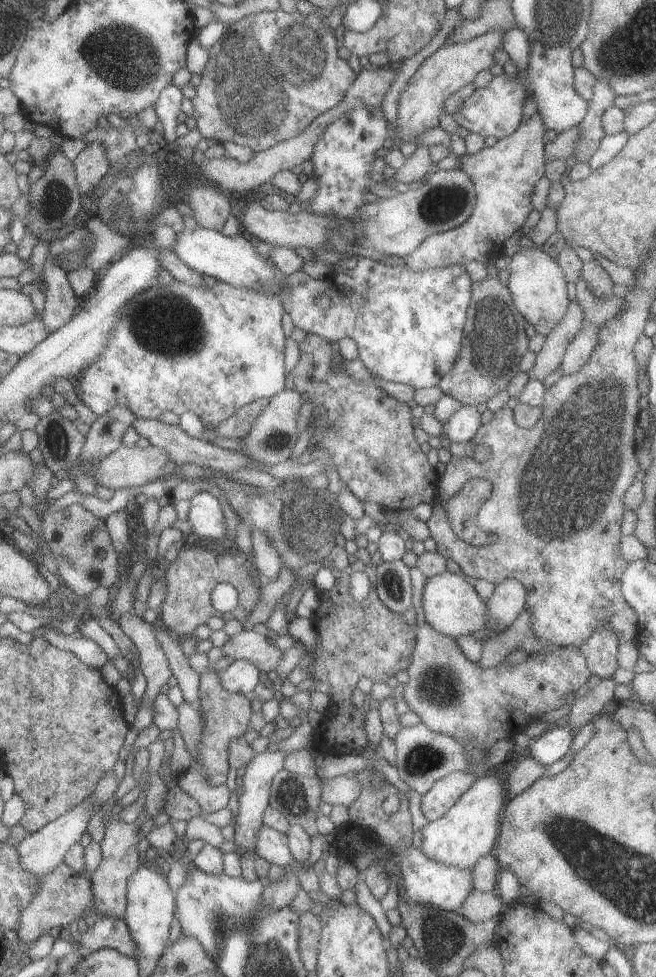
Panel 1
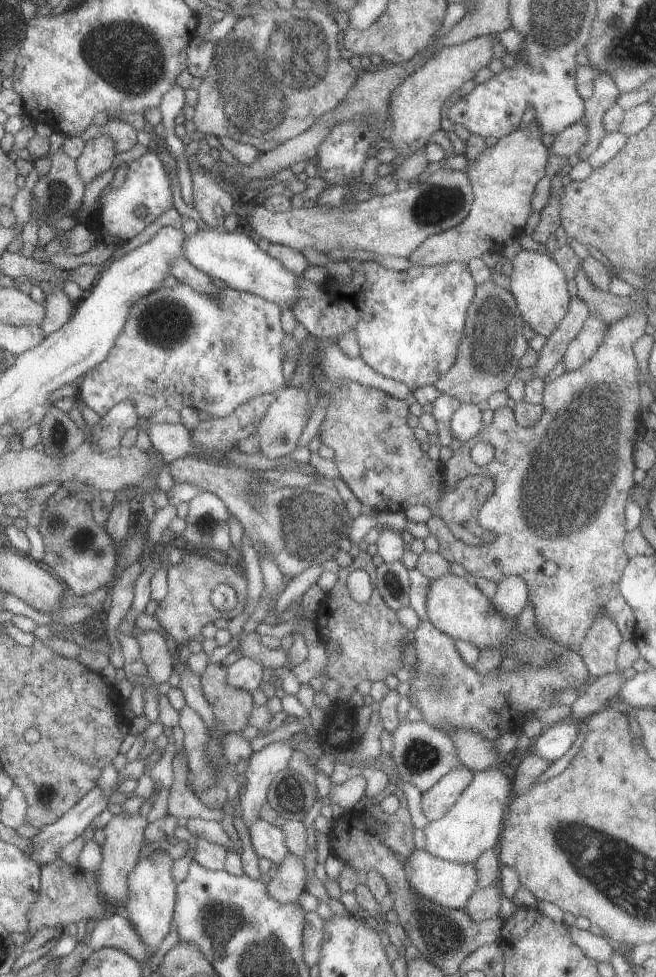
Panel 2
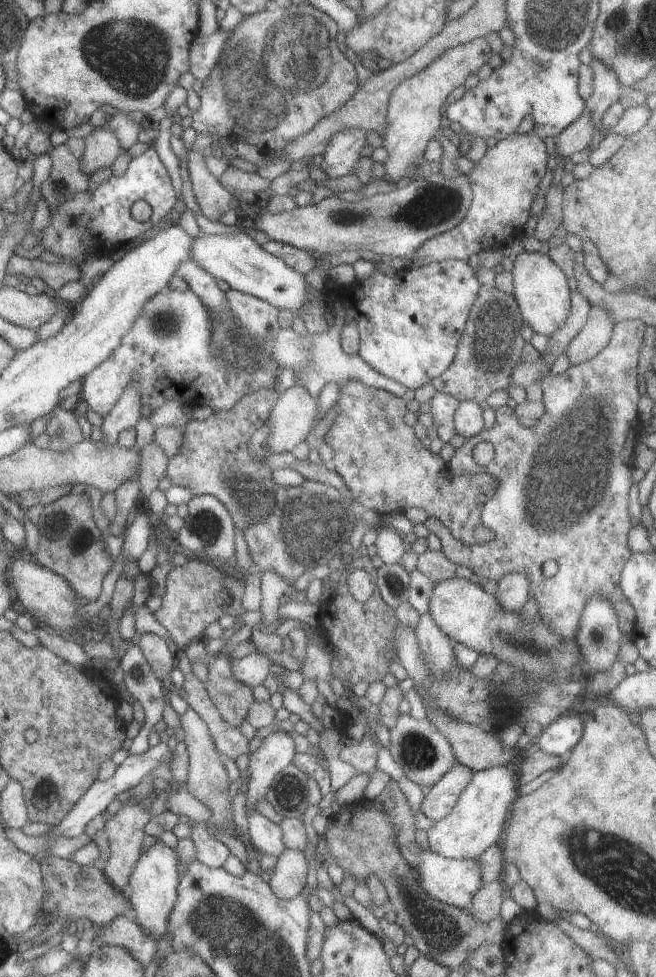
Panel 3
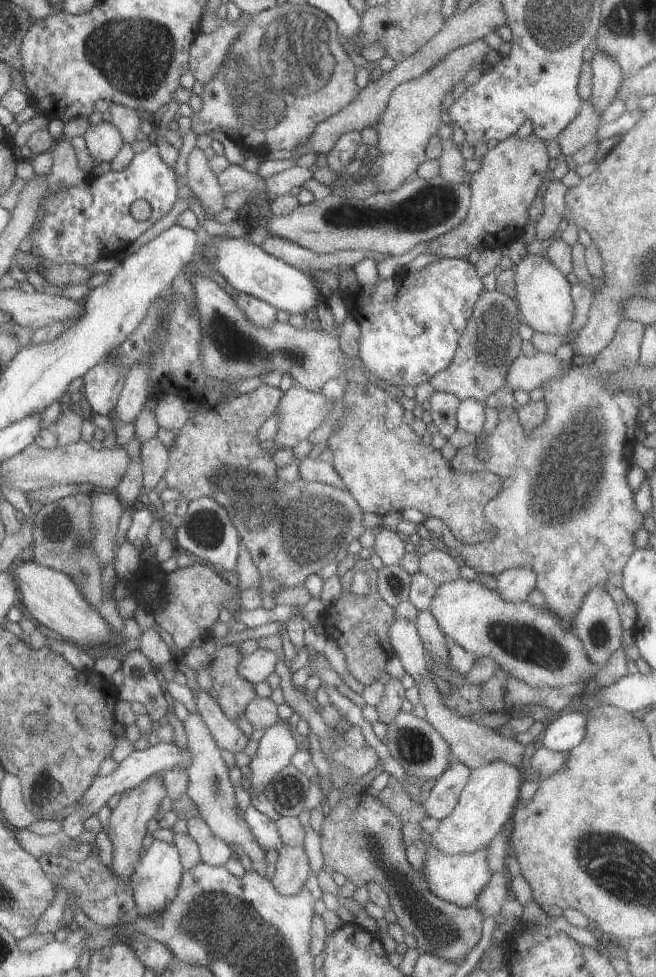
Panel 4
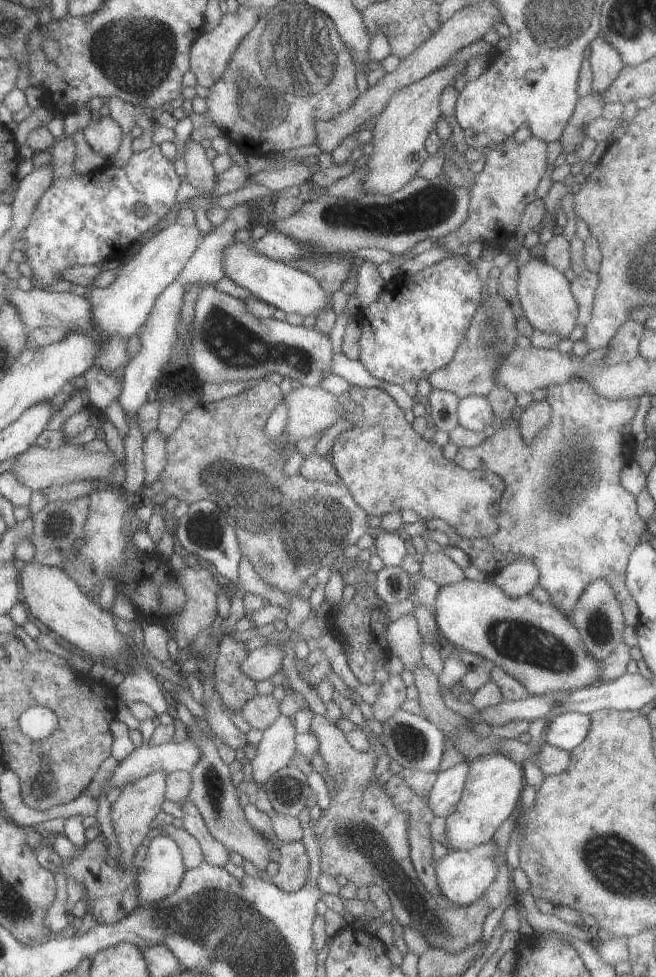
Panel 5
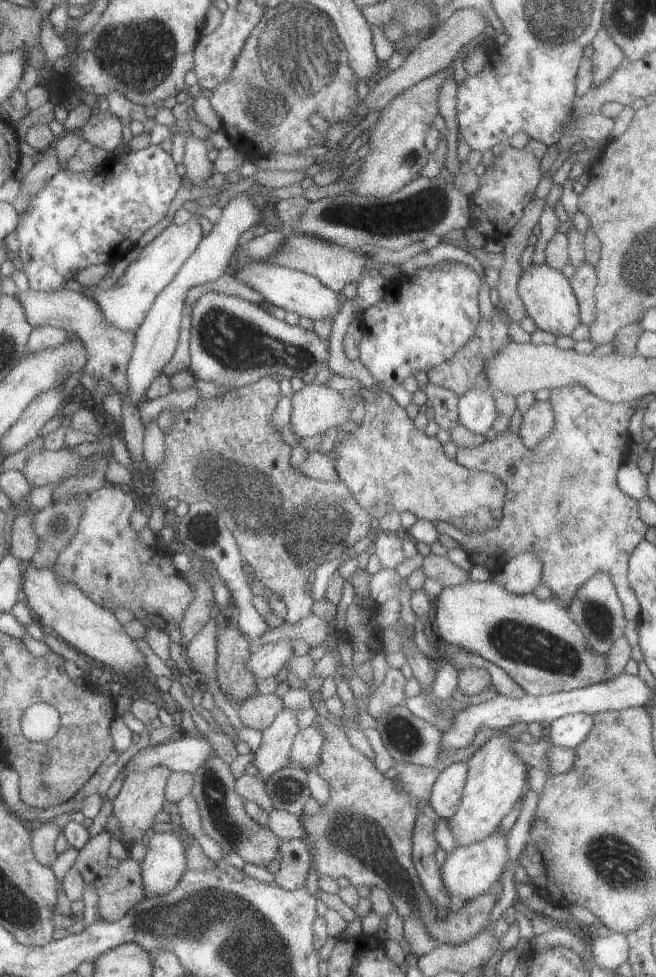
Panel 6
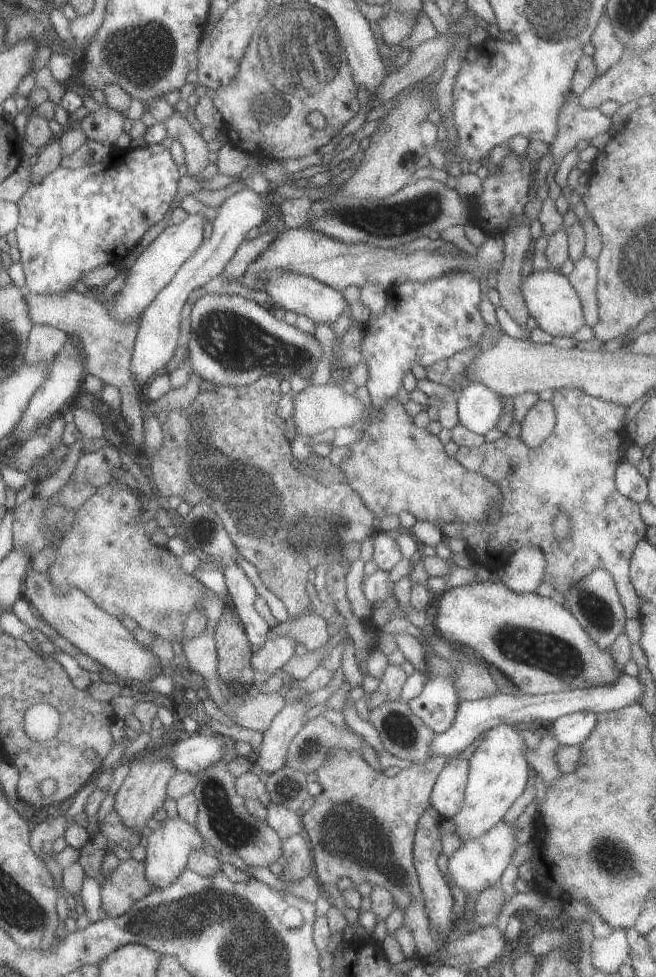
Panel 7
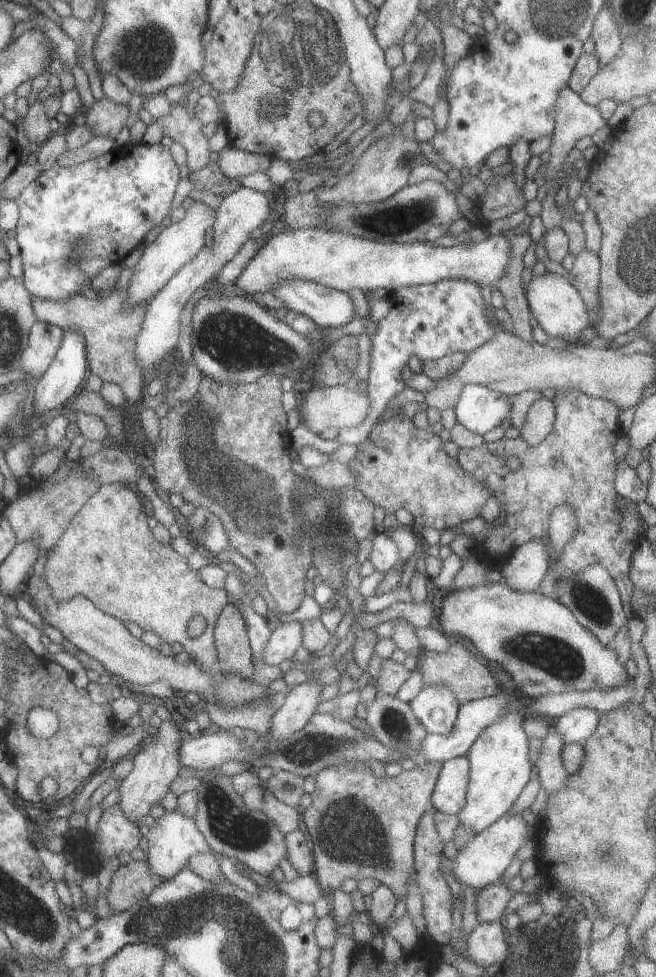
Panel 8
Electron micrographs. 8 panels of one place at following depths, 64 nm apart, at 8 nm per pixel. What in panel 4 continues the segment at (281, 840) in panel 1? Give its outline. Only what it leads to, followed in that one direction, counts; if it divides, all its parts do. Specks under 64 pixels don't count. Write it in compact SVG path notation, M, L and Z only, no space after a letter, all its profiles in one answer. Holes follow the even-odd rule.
M250 804L243 812L242 819L248 826L251 836L266 852L267 850L278 851L282 847L275 823L264 814L257 812Z

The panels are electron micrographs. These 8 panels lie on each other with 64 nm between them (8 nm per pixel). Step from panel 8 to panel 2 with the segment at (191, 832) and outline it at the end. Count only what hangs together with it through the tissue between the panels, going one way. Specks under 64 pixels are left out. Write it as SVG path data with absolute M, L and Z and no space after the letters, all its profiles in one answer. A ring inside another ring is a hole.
M165 851L152 852L147 858L138 859L126 878L126 899L121 912L150 955L157 950L161 940L172 928L175 884L171 879L171 864L172 860Z

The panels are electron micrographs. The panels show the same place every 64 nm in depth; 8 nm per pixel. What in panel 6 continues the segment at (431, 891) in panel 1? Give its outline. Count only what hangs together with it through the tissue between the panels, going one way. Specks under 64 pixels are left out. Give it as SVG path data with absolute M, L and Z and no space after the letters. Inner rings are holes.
M497 828L479 842L464 847L457 845L451 852L446 853L439 867L439 876L446 893L454 904L466 903L479 896L500 878L504 864L508 862L505 843L506 835L502 835Z

